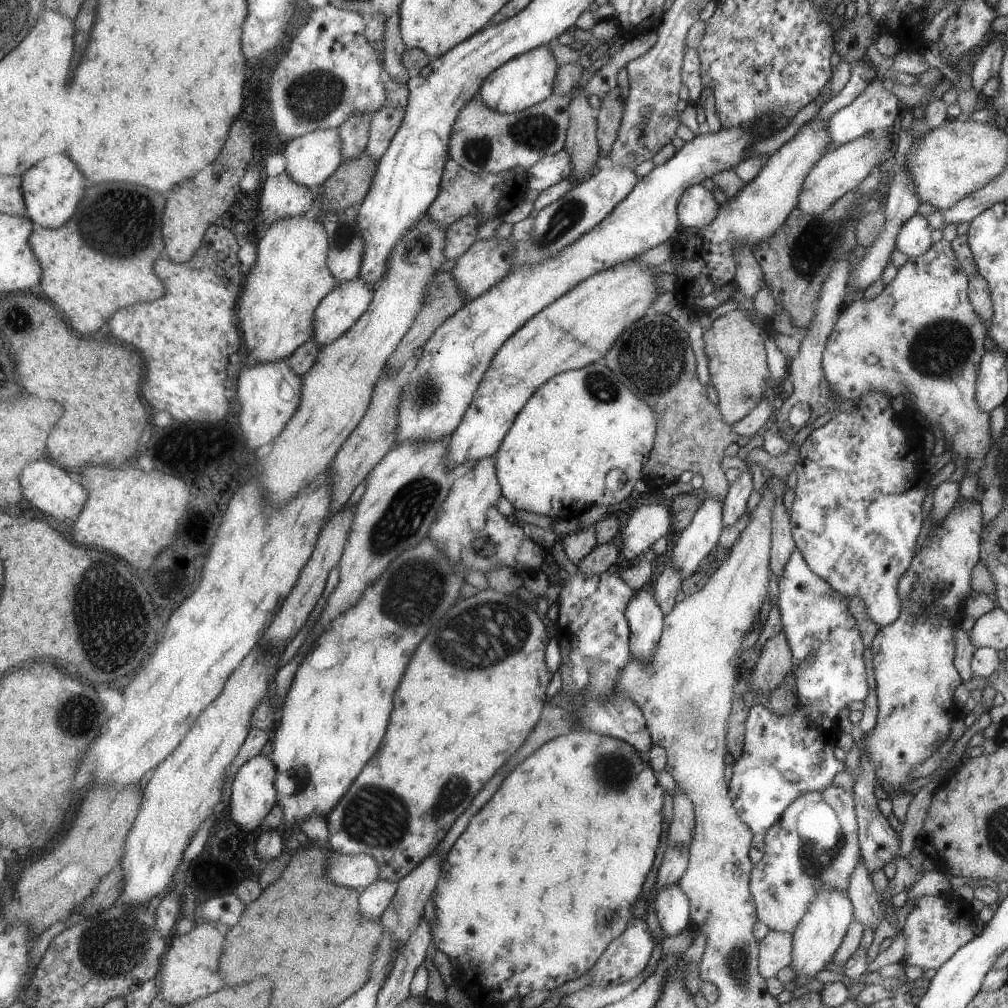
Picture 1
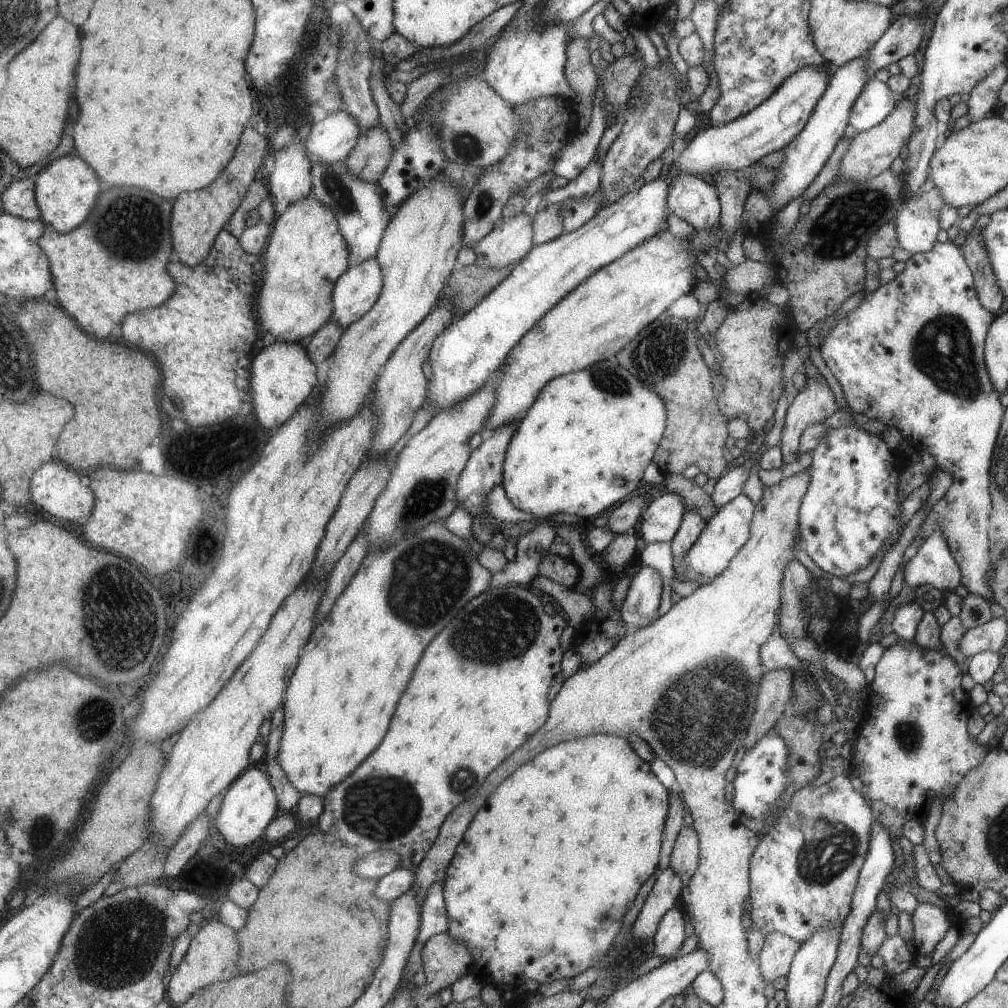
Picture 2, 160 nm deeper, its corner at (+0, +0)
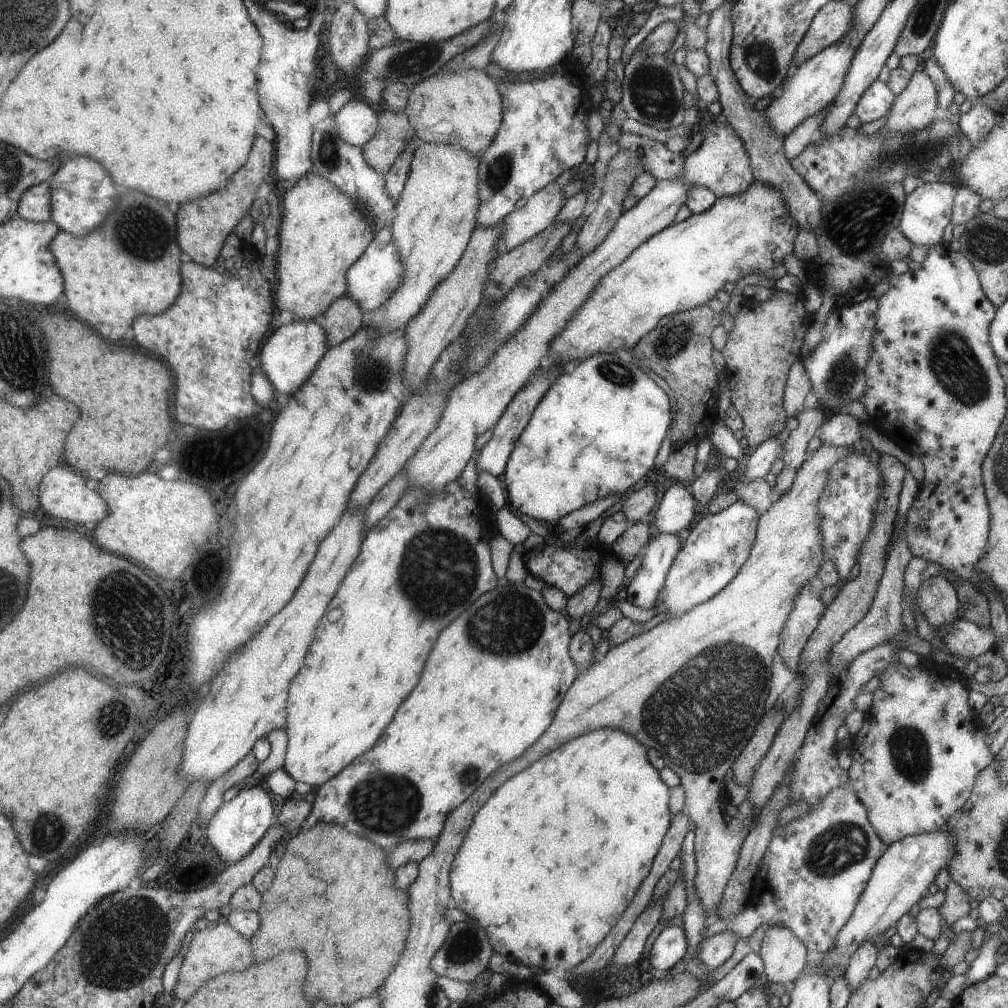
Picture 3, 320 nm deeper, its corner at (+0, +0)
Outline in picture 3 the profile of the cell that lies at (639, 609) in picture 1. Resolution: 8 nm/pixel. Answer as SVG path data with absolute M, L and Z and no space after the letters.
M658 533L645 548L641 566L627 586L627 600L639 608L653 608L675 557L684 547L683 534Z

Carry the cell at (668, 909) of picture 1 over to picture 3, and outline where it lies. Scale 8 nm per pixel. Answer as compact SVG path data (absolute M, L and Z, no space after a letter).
M665 926L649 953L651 965L657 970L669 973L680 960L685 958L689 958L686 930L681 926Z

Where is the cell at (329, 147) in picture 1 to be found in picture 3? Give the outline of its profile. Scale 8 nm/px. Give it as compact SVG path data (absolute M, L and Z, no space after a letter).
M353 97L336 114L339 138L363 148L378 133L379 117L373 106Z

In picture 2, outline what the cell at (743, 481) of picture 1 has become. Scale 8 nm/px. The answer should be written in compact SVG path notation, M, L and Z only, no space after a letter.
M742 492L715 510L697 542L686 552L682 564L685 581L697 582L699 588L711 584L716 576L722 574L736 552L748 542L749 525L754 512L755 505Z

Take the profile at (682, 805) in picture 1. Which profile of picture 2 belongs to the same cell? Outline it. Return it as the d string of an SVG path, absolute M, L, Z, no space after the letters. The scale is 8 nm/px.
M693 824L692 826L685 825L679 833L670 864L680 874L684 887L688 886L697 872L700 851L700 834Z

